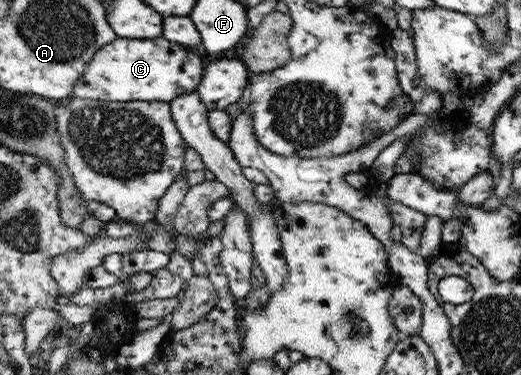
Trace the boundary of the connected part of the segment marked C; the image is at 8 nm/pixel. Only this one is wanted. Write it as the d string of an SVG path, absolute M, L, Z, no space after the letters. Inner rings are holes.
M163 36L150 39L117 38L100 48L71 97L112 102L164 101L170 103L184 93L195 91L204 73L201 51L192 50Z

